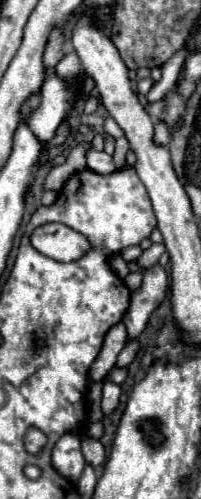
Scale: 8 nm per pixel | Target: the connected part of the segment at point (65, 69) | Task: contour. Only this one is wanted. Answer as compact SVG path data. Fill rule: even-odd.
M69 52L59 64L57 64L57 74L65 80L73 80L81 72L81 62L75 52Z

